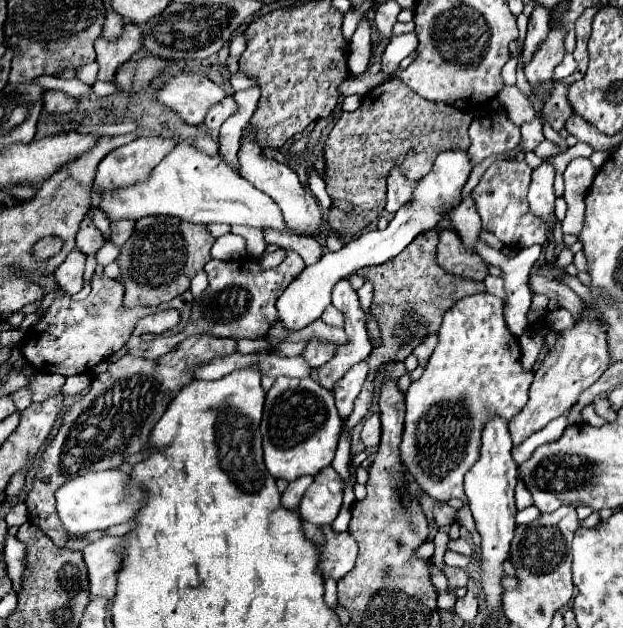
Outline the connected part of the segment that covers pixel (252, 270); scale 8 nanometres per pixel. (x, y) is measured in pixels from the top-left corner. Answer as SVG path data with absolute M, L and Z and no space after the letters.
M293 250L287 252L287 258L277 268L259 268L259 260L251 256L243 256L239 260L211 260L205 270L209 274L209 290L203 292L201 298L193 302L191 318L183 332L175 336L163 336L155 340L141 340L141 336L133 336L127 342L127 352L141 358L159 358L171 352L181 340L195 334L211 334L219 338L263 338L269 328L279 320L279 312L275 308L275 300L283 294L287 284L291 284L301 272L305 264L301 256Z

